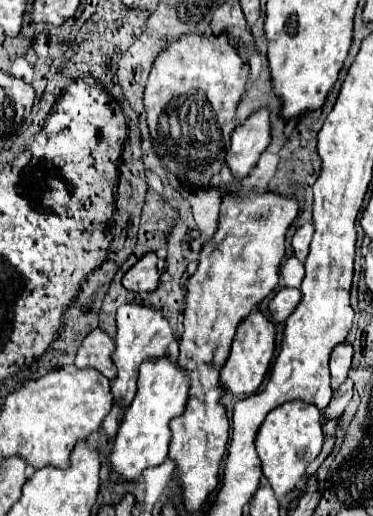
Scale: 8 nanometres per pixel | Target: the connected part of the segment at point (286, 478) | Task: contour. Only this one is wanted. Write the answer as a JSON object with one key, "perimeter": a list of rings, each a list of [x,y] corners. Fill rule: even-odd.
{"perimeter":[[[294,399],[272,409],[256,433],[256,453],[262,461],[262,471],[278,497],[286,495],[304,477],[306,467],[322,449],[322,413],[316,405]]]}

